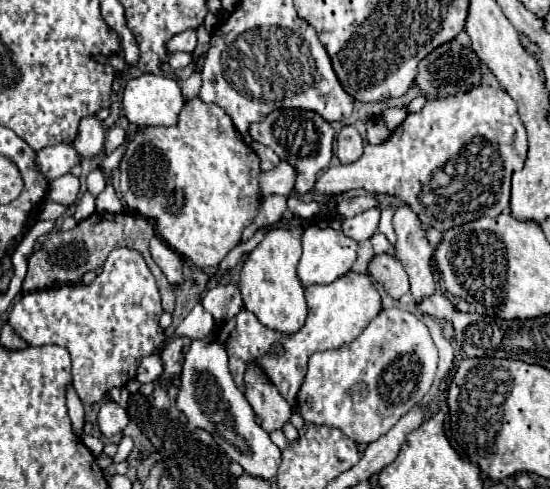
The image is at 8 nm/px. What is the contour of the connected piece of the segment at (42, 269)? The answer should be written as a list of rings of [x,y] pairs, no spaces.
[[[93,213],[85,221],[79,221],[71,231],[49,233],[47,243],[39,251],[35,251],[29,259],[29,271],[23,281],[23,291],[41,291],[41,289],[53,289],[53,287],[61,287],[61,285],[79,283],[87,271],[101,269],[107,255],[115,247],[125,245],[125,247],[133,247],[133,249],[141,251],[145,261],[149,261],[149,269],[159,283],[163,311],[173,313],[175,293],[173,293],[171,285],[165,281],[165,275],[155,265],[155,261],[151,259],[151,253],[149,253],[149,241],[153,239],[153,235],[155,235],[155,231],[153,231],[151,223],[135,213]]]

